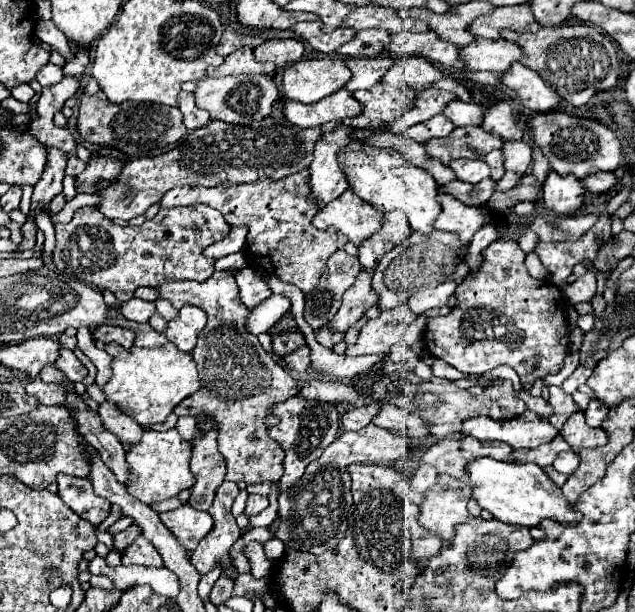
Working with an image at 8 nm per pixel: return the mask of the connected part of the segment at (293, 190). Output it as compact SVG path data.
M309 169L289 175L281 181L259 179L257 183L241 185L219 185L219 187L175 187L167 191L161 199L161 207L179 207L205 203L217 209L229 225L247 225L247 263L253 269L265 273L275 273L281 281L297 285L303 293L309 293L317 287L319 277L325 271L325 261L337 249L343 249L347 238L335 228L327 231L315 229L311 219L317 209L309 199Z

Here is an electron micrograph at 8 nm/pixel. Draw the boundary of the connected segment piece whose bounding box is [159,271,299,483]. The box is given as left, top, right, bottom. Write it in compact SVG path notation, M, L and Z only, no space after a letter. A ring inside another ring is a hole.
M215 271L205 283L169 281L159 285L159 293L161 299L171 301L175 309L181 309L187 303L201 307L207 313L207 325L193 349L193 359L201 377L201 389L181 401L175 409L175 415L211 419L213 429L217 429L219 451L227 463L225 481L279 481L283 475L285 453L281 445L269 437L265 417L271 413L273 405L295 397L299 393L299 385L289 375L289 371L283 369L281 363L261 347L259 339L253 333L247 333L245 321L249 309L239 301L235 275L227 271Z

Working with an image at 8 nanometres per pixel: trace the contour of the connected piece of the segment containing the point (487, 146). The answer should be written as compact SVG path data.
M457 127L451 135L441 139L431 139L425 149L431 157L449 165L455 159L481 159L491 149L501 149L503 141L481 127Z

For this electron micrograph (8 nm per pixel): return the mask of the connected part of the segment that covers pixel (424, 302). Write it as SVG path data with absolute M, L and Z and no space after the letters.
M445 281L443 285L435 287L435 289L423 289L421 293L411 295L409 303L411 303L411 307L413 307L415 313L425 313L425 311L429 311L429 309L443 307L443 305L447 305L447 301L449 301L449 297L453 295L453 291L455 291L457 285L459 285L457 281Z

